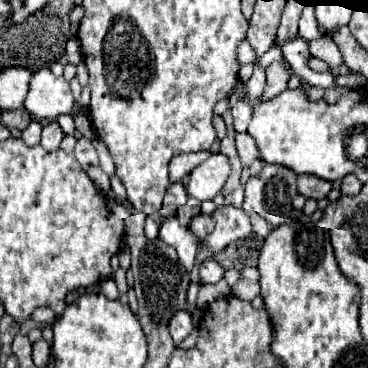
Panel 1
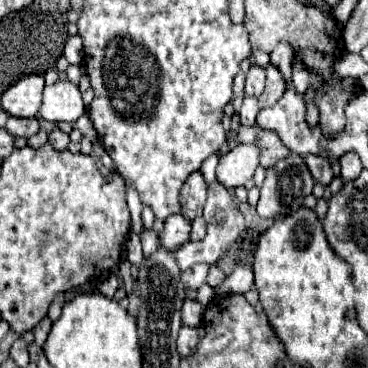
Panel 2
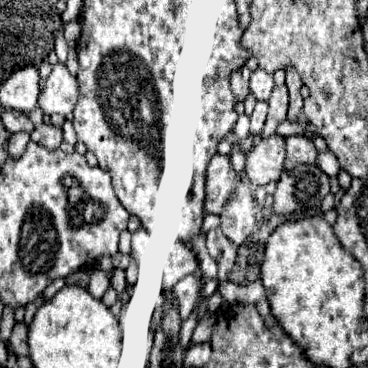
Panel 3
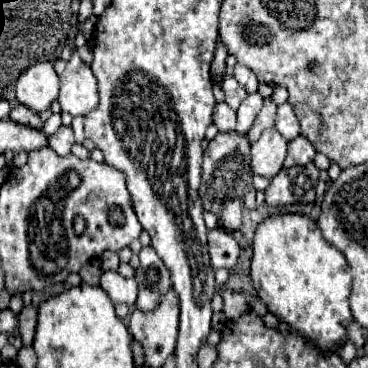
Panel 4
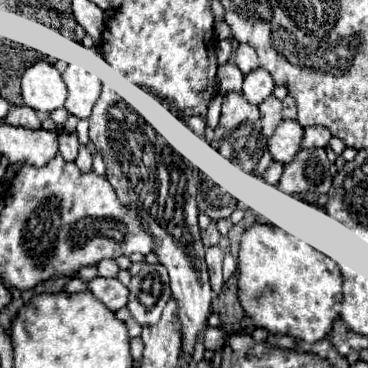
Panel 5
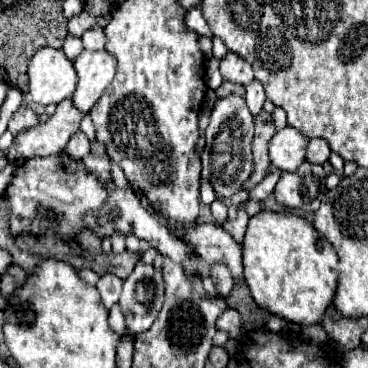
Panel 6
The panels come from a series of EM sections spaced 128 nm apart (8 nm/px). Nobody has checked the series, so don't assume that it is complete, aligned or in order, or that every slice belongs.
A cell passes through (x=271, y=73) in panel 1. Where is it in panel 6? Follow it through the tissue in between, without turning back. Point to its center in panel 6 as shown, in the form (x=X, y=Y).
(x=264, y=128)

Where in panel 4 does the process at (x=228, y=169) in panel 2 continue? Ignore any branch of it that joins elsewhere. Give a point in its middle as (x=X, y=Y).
(x=268, y=153)

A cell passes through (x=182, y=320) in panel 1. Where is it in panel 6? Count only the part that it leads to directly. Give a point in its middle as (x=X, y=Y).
(x=218, y=360)

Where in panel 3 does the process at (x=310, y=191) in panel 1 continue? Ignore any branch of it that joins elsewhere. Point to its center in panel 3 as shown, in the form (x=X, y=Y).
(x=329, y=162)

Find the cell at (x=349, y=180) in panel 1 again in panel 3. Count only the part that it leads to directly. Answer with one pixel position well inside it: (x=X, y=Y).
(x=291, y=24)

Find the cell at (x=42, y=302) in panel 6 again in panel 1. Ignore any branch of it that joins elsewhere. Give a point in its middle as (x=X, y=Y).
(x=99, y=347)

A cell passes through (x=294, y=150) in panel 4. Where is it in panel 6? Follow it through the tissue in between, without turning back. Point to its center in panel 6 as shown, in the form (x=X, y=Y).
(x=319, y=151)

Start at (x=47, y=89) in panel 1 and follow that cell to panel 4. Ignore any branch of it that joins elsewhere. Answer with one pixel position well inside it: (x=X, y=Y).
(x=79, y=93)

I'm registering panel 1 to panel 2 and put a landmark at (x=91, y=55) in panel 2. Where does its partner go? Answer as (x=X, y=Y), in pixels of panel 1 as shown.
(x=91, y=50)

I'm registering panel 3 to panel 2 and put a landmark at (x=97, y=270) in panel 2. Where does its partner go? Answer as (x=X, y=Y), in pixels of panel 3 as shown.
(x=87, y=268)

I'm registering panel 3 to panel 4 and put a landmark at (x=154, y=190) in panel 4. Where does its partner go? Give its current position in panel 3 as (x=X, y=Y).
(x=141, y=187)

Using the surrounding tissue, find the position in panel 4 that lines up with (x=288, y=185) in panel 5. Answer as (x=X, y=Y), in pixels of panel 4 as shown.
(x=280, y=198)

